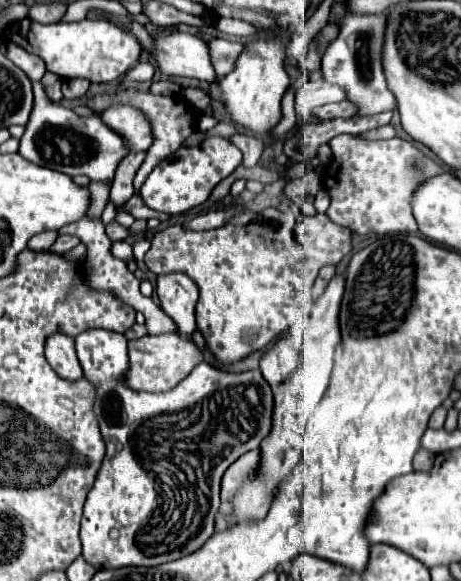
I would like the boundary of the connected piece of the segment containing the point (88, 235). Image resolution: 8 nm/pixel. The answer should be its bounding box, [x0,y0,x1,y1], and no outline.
[59,217,179,335]

